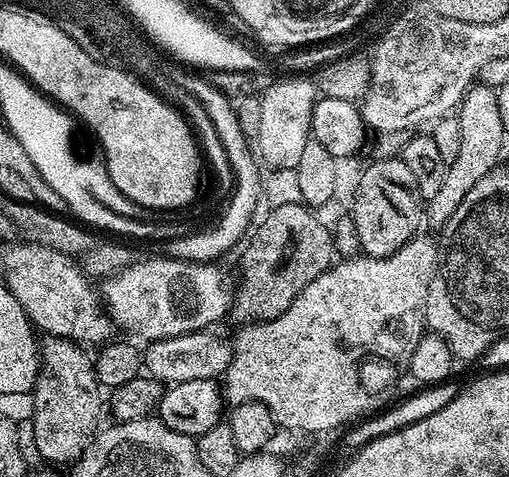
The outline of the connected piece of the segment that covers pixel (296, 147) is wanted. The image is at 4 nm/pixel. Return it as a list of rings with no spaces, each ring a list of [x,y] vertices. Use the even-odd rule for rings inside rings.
[[[296,74],[290,80],[280,80],[259,97],[260,125],[254,137],[258,156],[269,169],[294,168],[301,161],[302,150],[310,144],[312,134],[312,111],[318,99],[316,85],[311,79]]]

